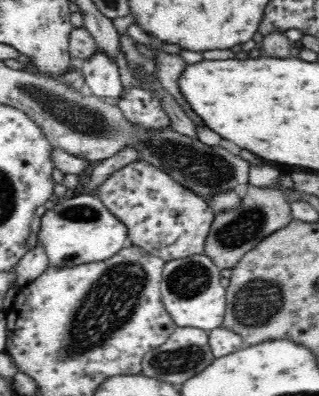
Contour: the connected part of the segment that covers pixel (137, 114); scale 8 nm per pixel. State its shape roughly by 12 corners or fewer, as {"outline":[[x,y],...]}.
{"outline":[[123,90],[117,106],[132,124],[171,126],[157,97]]}

